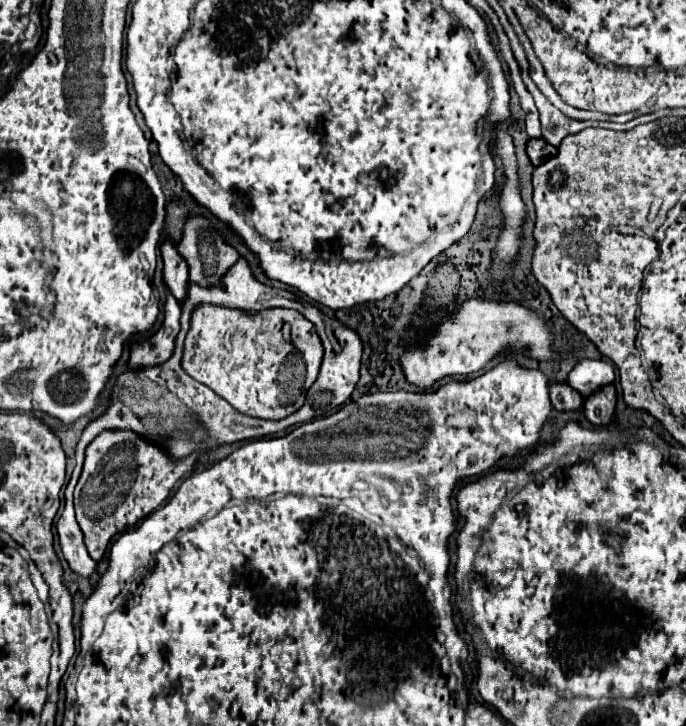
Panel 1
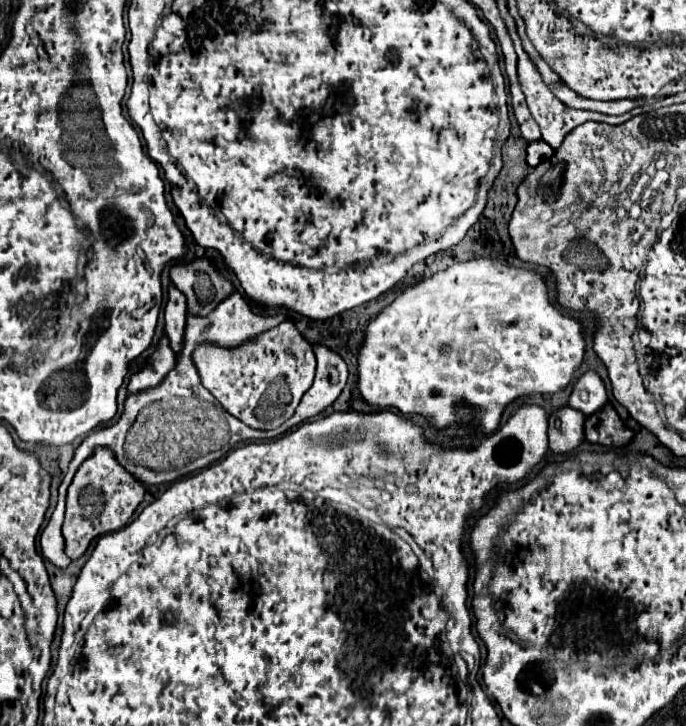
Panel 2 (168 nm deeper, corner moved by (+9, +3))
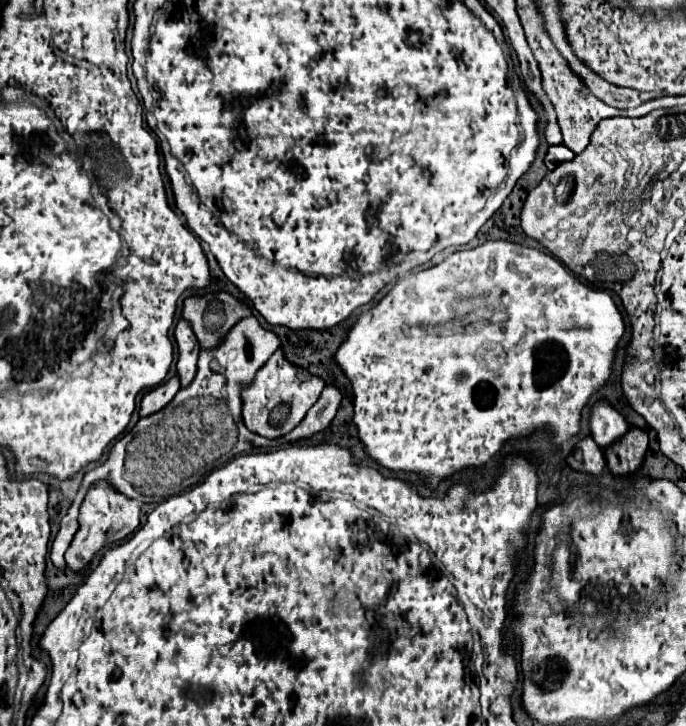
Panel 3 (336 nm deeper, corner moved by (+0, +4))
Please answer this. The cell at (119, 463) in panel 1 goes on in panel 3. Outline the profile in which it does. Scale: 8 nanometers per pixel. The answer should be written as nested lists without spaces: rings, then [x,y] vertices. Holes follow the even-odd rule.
[[[96,481],[96,485],[92,485],[92,489],[88,489],[86,499],[80,507],[80,517],[78,517],[80,527],[66,553],[68,567],[74,571],[80,571],[82,567],[86,567],[92,561],[92,557],[102,547],[114,545],[122,539],[126,539],[128,535],[132,535],[140,525],[140,515],[142,515],[140,501],[128,499],[122,493],[116,493],[116,489],[112,489],[112,485],[108,485],[108,481]]]

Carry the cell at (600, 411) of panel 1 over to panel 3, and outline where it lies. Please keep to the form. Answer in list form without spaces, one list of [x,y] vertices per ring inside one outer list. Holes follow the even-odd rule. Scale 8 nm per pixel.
[[[630,427],[624,437],[614,441],[604,449],[604,457],[608,463],[608,469],[614,475],[630,475],[634,473],[648,449],[648,435],[646,431],[638,427]]]

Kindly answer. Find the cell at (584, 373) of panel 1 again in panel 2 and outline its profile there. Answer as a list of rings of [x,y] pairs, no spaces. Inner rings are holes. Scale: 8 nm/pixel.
[[[595,372],[583,374],[571,392],[569,406],[583,412],[585,416],[591,416],[599,412],[605,404],[607,404],[607,392],[601,378]]]

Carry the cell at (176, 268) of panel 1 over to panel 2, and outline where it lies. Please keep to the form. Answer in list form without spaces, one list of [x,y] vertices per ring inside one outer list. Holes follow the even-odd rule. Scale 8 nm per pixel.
[[[171,284],[169,288],[169,302],[165,306],[165,334],[169,338],[171,348],[175,354],[183,348],[183,332],[185,332],[185,318],[187,318],[187,302],[183,294]]]

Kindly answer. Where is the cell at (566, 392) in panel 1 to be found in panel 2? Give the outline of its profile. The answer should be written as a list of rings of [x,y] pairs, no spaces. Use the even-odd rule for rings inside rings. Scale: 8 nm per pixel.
[[[561,408],[549,418],[549,450],[555,454],[573,452],[585,438],[585,416],[573,408]]]

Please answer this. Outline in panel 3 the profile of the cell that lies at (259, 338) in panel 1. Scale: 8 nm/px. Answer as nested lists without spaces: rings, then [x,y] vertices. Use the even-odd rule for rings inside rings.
[[[276,349],[276,353],[258,369],[258,373],[250,381],[250,385],[242,385],[244,423],[252,433],[268,437],[268,439],[286,435],[304,419],[308,409],[320,397],[322,389],[324,389],[322,377],[316,377],[310,371],[290,363],[284,357],[284,351]]]

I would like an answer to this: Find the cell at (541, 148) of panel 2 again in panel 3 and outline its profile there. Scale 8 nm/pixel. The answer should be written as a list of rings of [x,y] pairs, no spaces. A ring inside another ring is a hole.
[[[550,145],[548,153],[544,157],[544,165],[552,171],[558,163],[568,161],[568,159],[574,159],[574,153],[568,147],[564,147],[564,145]]]

